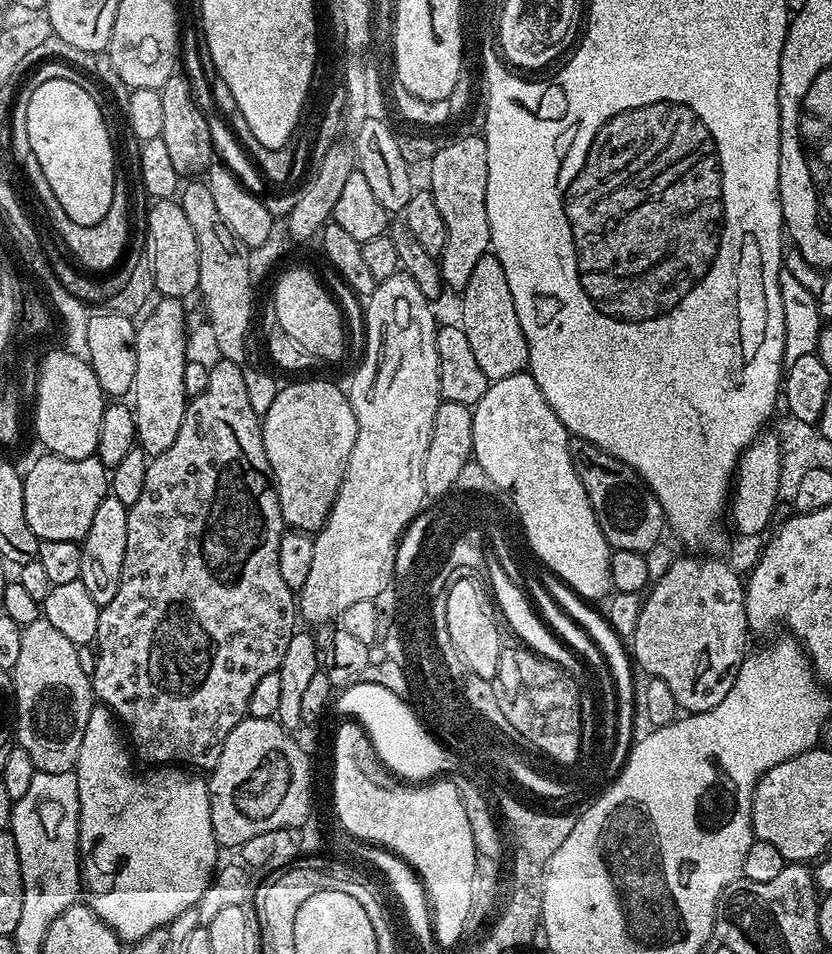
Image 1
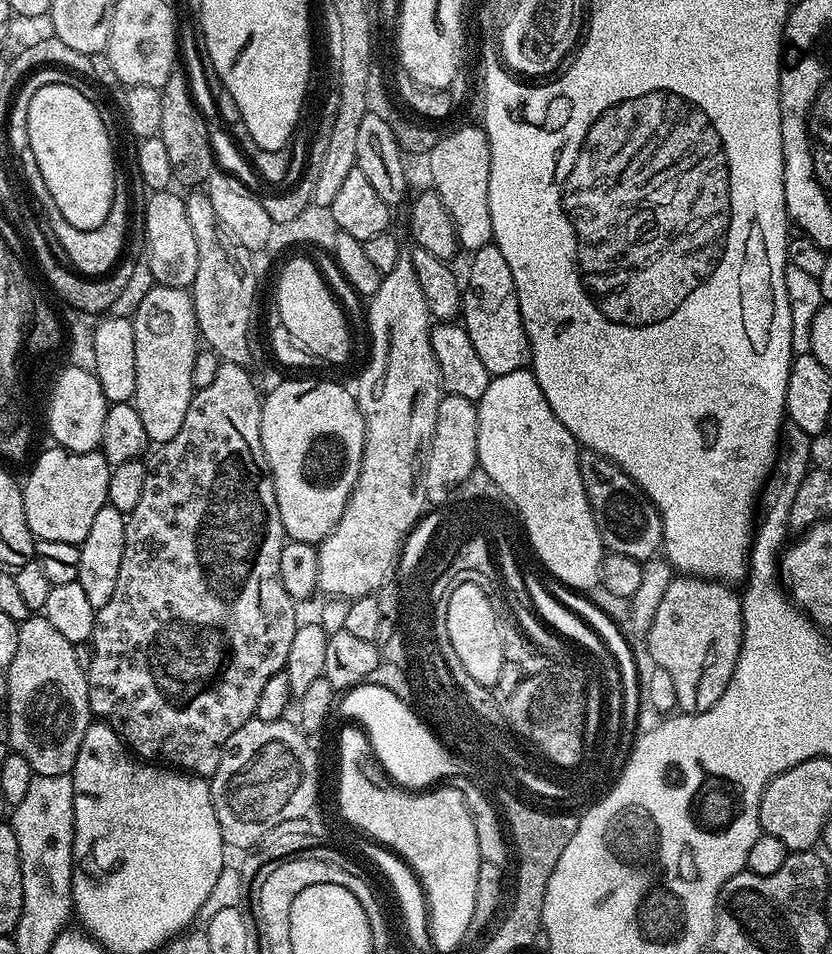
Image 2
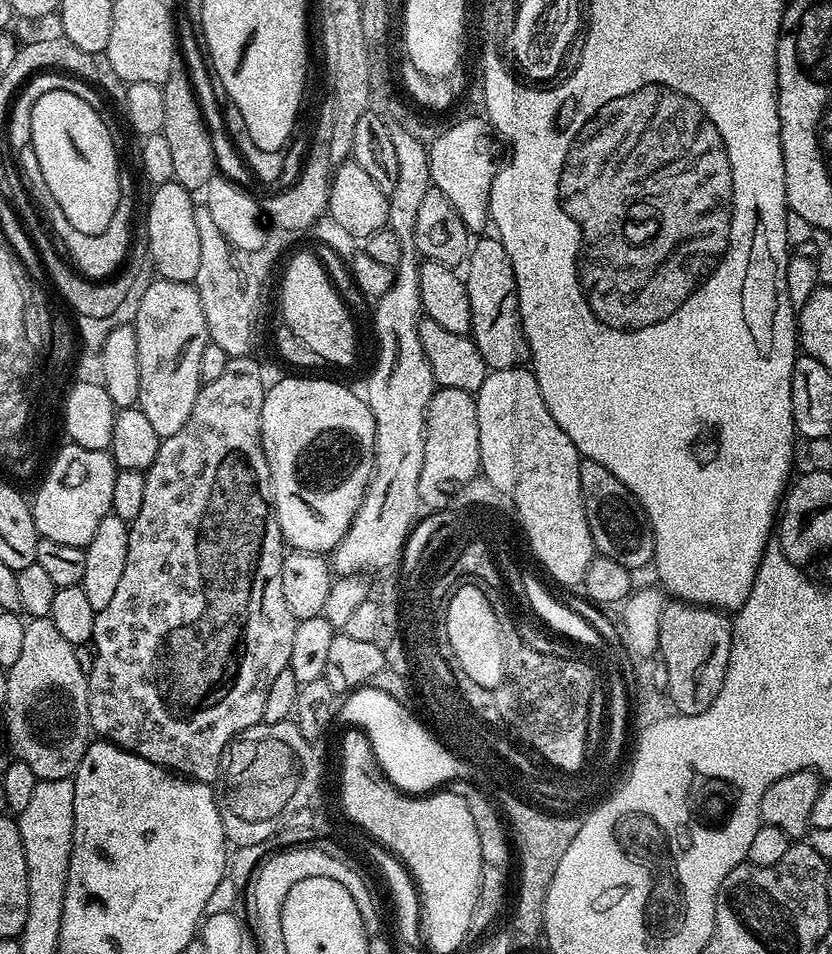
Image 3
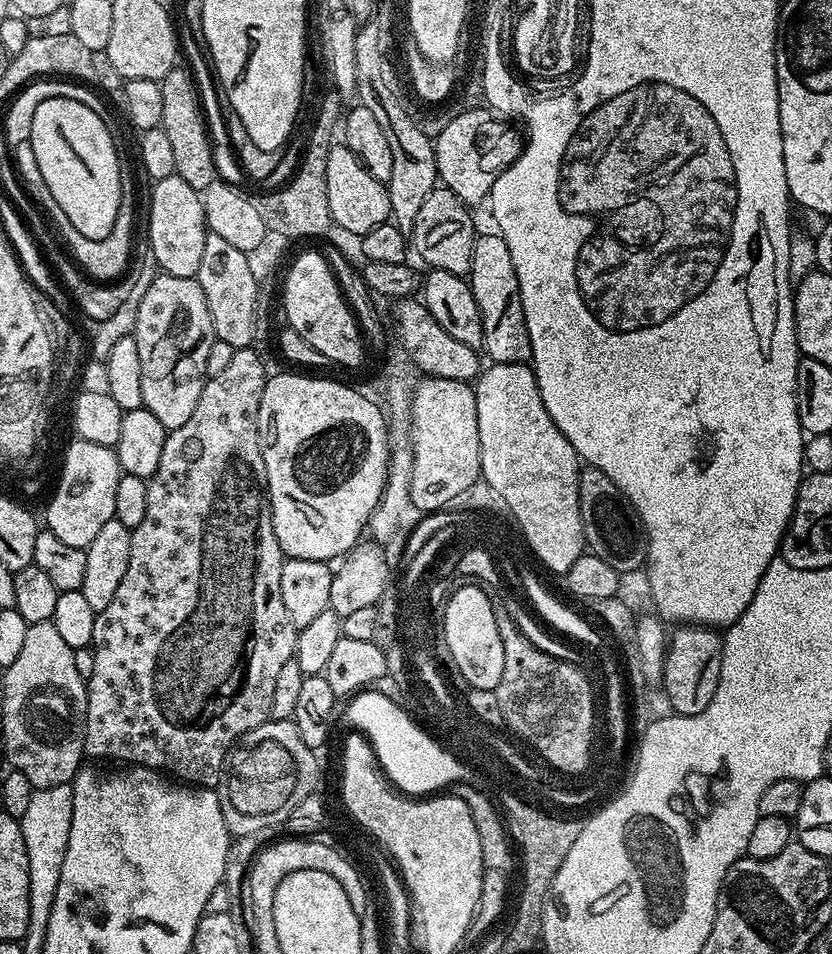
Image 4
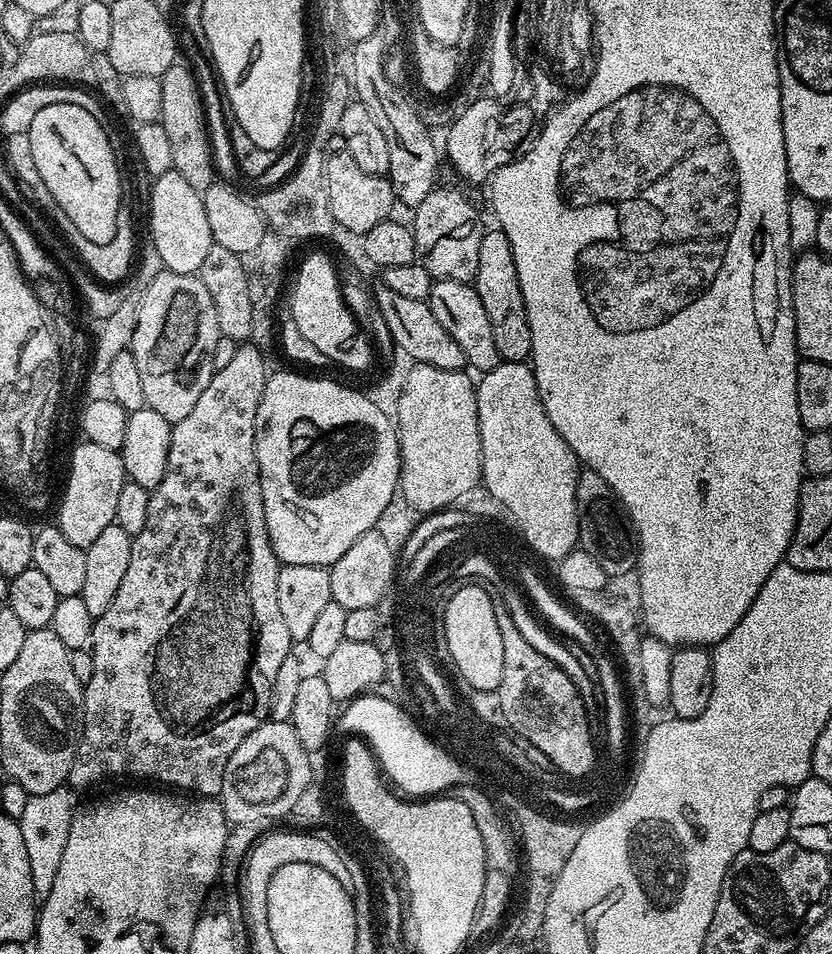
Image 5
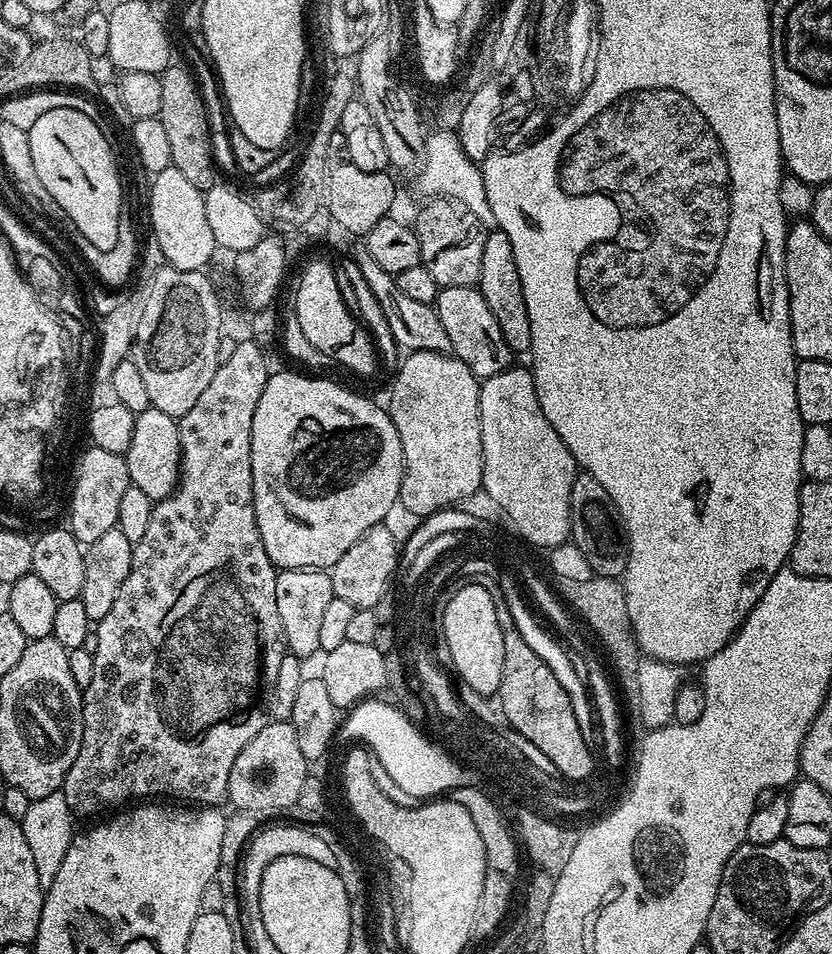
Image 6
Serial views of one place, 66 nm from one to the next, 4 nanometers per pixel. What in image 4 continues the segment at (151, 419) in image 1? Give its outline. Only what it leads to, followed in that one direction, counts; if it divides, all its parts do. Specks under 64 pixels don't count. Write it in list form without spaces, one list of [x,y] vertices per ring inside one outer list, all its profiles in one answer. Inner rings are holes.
[[[156,274],[156,277],[153,275],[138,306],[134,335],[138,342],[138,358],[142,362],[142,407],[150,410],[150,414],[154,414],[154,418],[158,418],[158,422],[162,422],[166,430],[182,426],[189,420],[190,414],[194,414],[194,406],[198,406],[204,382],[209,377],[206,358],[210,355],[212,341],[216,339],[206,294],[202,292],[198,280],[163,274]]]

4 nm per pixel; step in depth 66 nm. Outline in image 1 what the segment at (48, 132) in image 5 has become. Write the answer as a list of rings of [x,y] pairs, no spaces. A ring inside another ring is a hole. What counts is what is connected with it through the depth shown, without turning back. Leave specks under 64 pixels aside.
[[[60,78],[45,82],[30,94],[26,111],[26,127],[30,138],[30,150],[34,158],[38,158],[38,166],[42,166],[42,174],[46,174],[46,182],[64,204],[66,214],[70,214],[79,224],[93,224],[104,213],[108,184],[112,180],[112,161],[118,158],[117,149],[106,150],[106,142],[110,139],[99,124],[96,104],[91,104],[88,96],[76,88],[73,82],[64,82]]]

